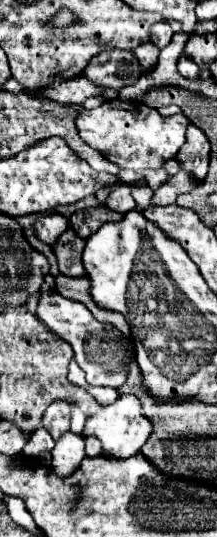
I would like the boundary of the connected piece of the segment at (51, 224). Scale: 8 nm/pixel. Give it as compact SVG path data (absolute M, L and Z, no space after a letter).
M50 212L50 214L46 214L44 218L40 218L40 220L34 224L36 236L38 236L42 242L50 244L50 246L60 238L60 234L62 234L66 228L68 228L68 220L66 220L62 214L58 214L58 212Z

